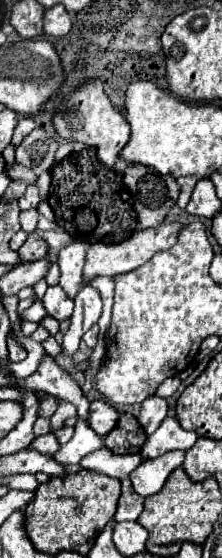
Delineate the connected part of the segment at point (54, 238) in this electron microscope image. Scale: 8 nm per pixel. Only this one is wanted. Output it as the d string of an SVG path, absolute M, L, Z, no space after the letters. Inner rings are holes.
M59 225L54 228L54 231L36 229L36 233L42 233L42 237L46 237L46 243L50 245L52 253L58 253L58 249L62 249L62 245L66 245L66 241L70 241L70 234Z

